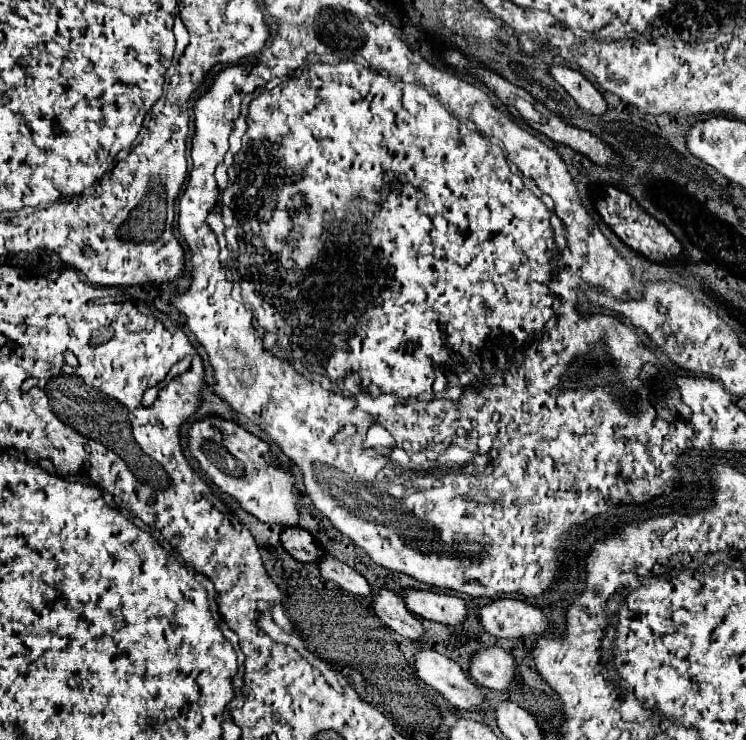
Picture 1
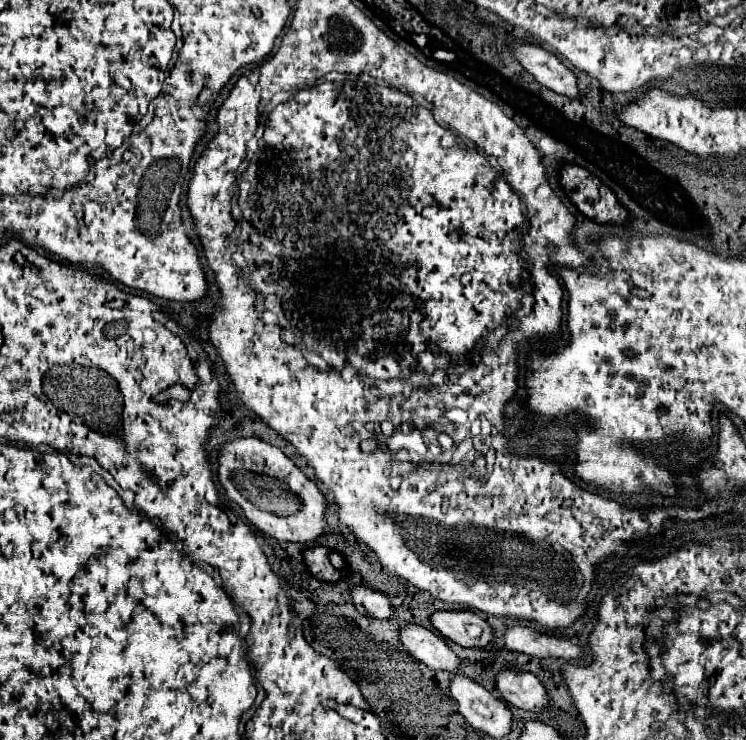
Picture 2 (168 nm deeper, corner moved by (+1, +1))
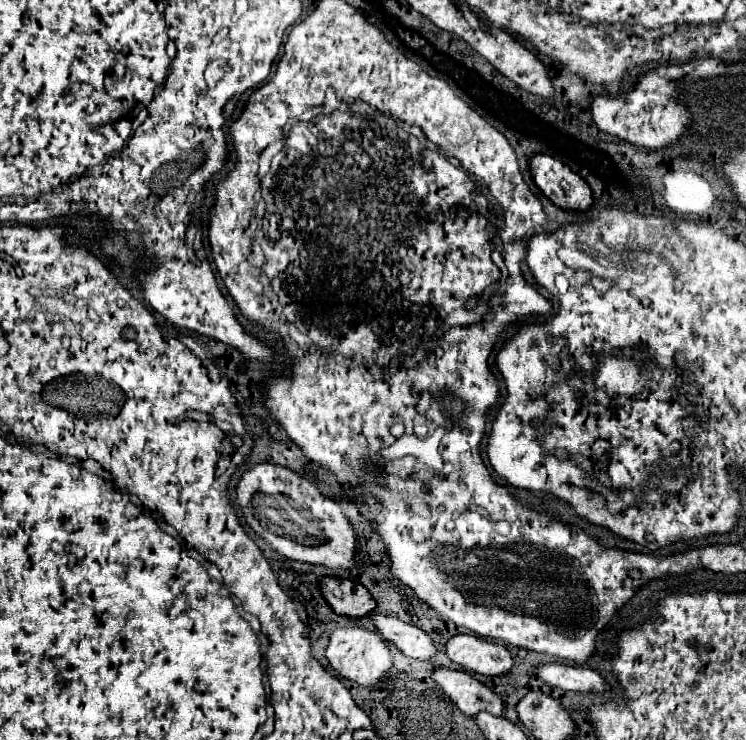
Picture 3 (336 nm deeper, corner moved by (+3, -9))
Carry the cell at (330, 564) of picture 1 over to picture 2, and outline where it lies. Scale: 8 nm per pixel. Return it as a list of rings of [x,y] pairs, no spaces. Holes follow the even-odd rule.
[[[354,584],[350,588],[350,594],[354,598],[354,606],[360,614],[366,614],[366,616],[374,616],[374,618],[392,618],[392,606],[390,606],[390,600],[386,594],[378,592],[378,590],[372,590],[372,588],[366,588],[362,584]]]

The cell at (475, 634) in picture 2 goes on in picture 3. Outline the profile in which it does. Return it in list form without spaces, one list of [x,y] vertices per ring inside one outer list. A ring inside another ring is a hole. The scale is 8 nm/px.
[[[458,634],[446,642],[446,654],[468,672],[484,676],[506,676],[512,668],[512,656],[502,644],[478,636]]]

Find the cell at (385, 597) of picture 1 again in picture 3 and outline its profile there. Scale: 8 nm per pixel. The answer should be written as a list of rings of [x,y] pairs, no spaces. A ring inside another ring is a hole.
[[[440,668],[432,674],[432,680],[444,688],[444,692],[454,704],[458,704],[464,716],[474,718],[480,712],[504,716],[504,700],[482,682],[478,682],[470,672]]]

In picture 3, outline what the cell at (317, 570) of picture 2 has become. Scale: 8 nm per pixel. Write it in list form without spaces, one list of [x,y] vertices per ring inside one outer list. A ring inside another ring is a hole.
[[[328,576],[322,580],[322,594],[330,608],[340,616],[364,618],[376,610],[376,602],[370,592],[354,580],[340,580]]]

